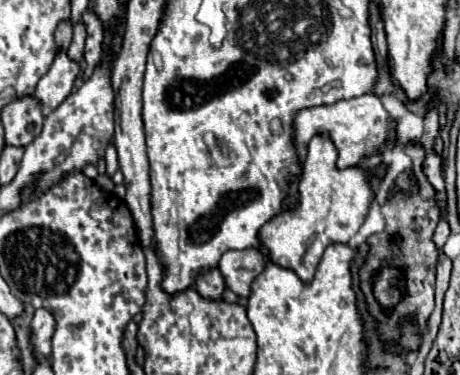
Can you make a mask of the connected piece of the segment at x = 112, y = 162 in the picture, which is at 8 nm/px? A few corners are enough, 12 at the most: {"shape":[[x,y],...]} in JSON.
{"shape":[[106,148],[106,172],[112,176],[118,168],[116,148]]}

